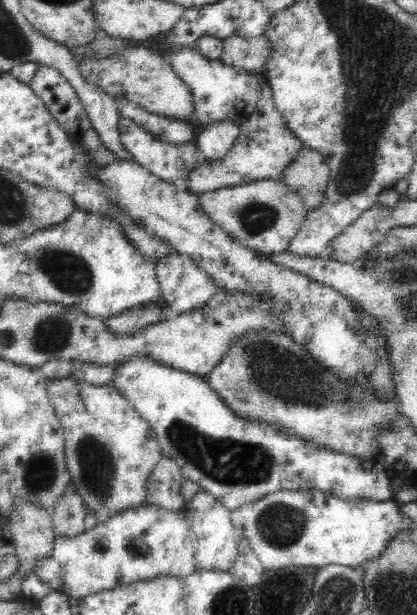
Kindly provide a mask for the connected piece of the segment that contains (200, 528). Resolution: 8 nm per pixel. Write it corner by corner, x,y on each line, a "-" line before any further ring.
200,491
181,511
195,534
195,560
197,569
229,571
233,568
239,554
239,543
242,535
234,527
230,511
225,508
211,493

